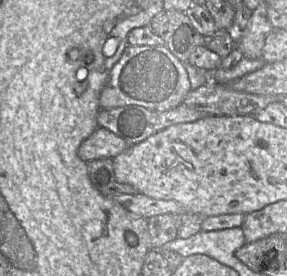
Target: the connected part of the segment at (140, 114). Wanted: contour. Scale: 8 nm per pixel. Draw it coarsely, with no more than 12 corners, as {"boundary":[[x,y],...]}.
{"boundary":[[184,104],[164,112],[102,108],[97,122],[131,146],[208,115]]}

